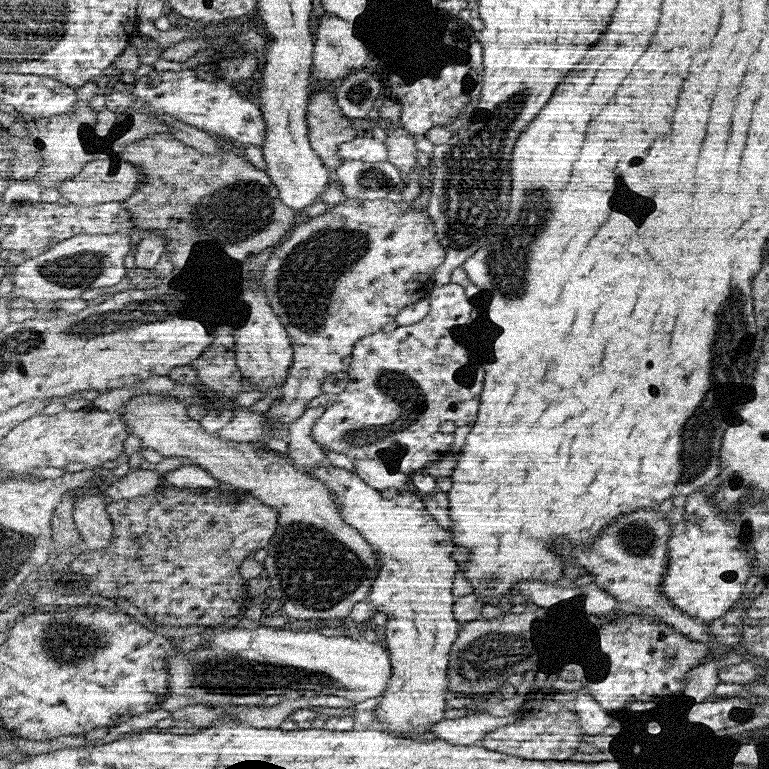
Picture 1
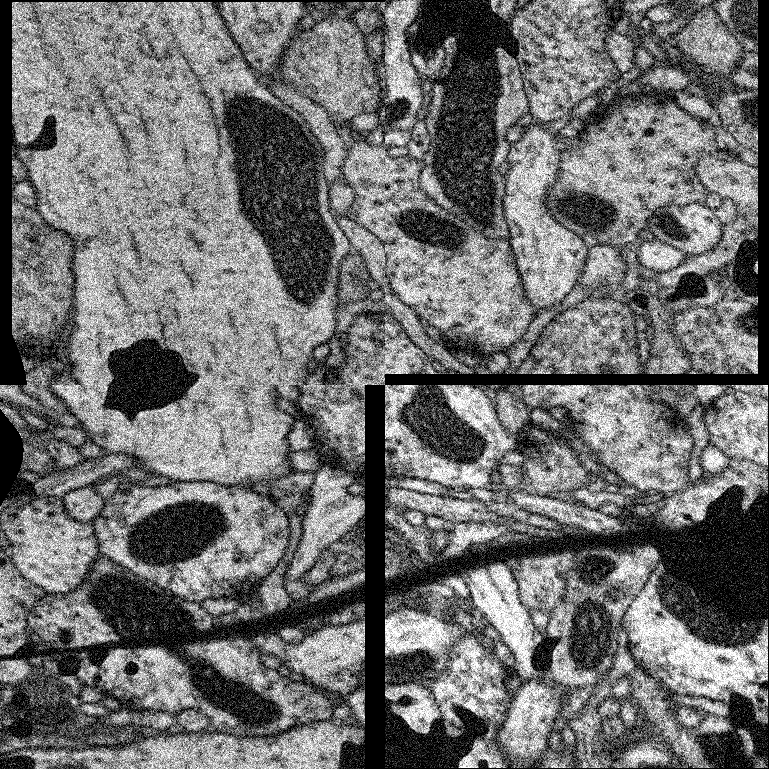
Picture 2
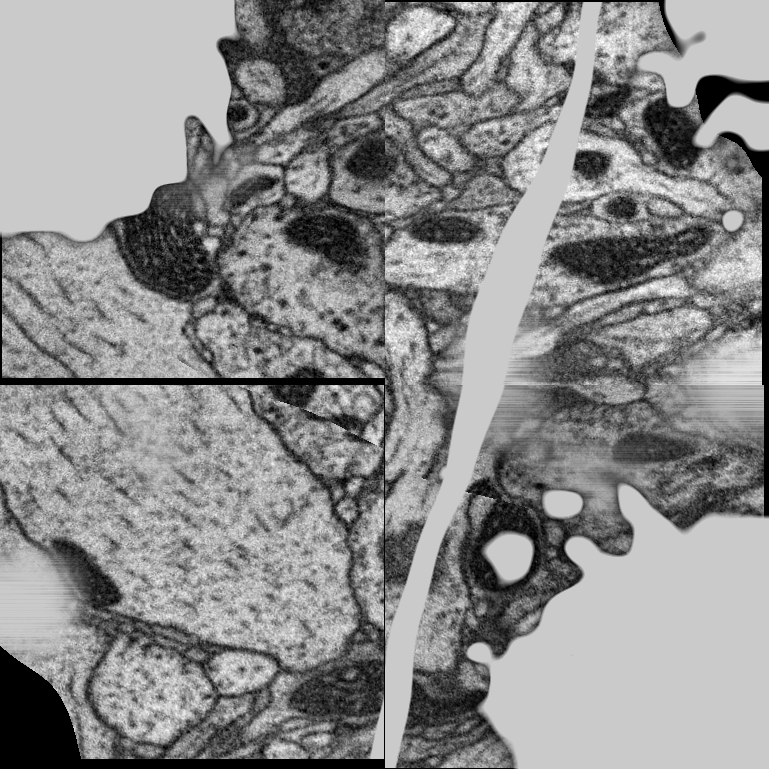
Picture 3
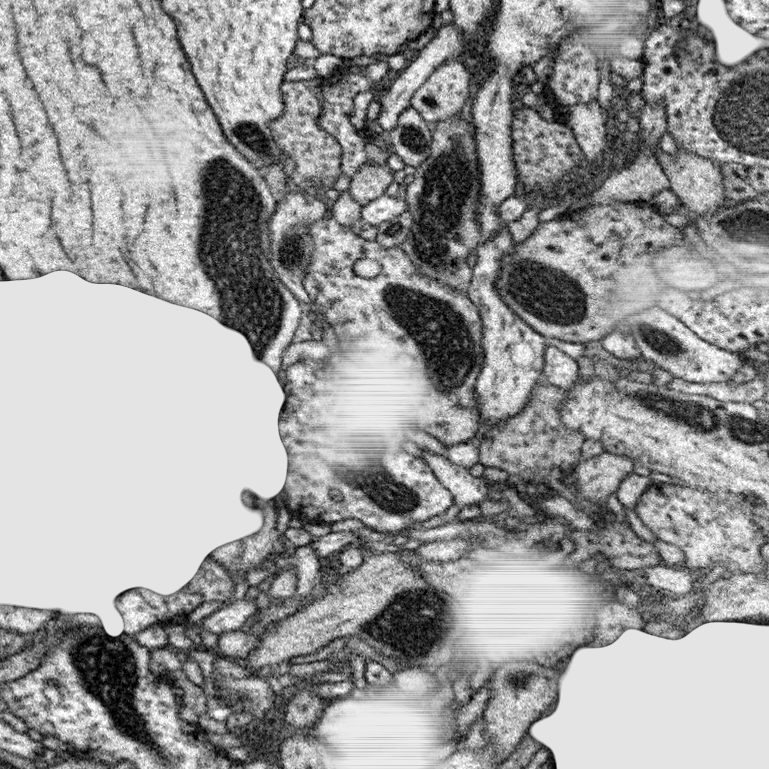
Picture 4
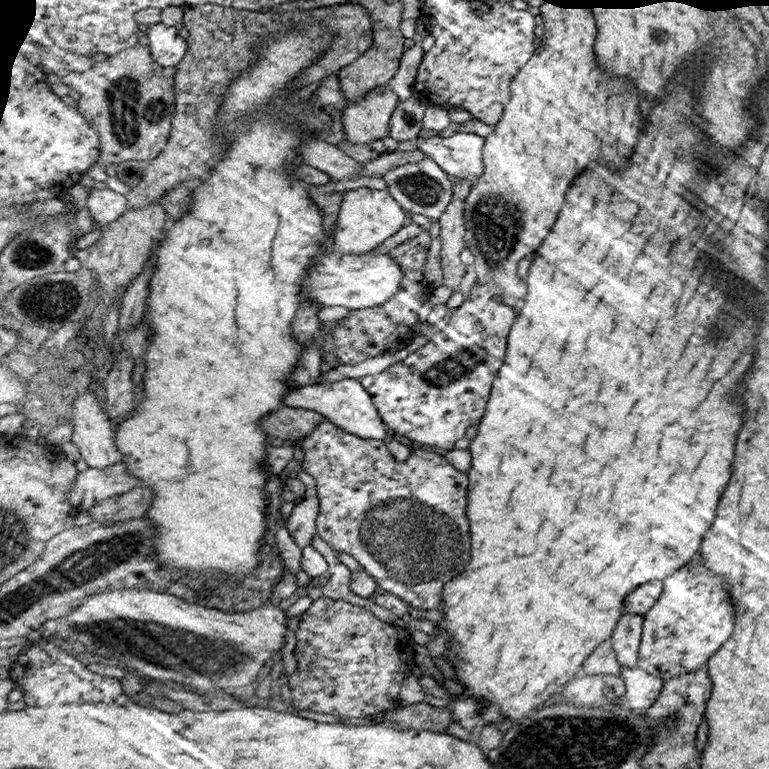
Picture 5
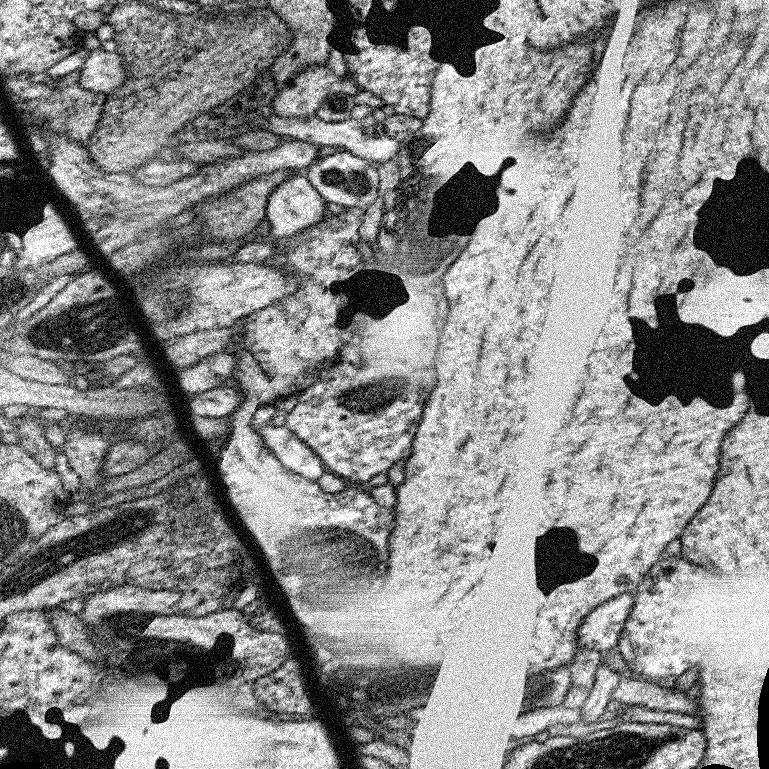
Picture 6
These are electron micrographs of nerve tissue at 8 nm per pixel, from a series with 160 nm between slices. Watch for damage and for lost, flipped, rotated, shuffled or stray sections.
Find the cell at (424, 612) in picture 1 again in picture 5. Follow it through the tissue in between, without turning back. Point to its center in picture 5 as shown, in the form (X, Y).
(405, 523)

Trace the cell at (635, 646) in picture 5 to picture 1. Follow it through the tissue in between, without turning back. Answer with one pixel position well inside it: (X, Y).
(591, 716)

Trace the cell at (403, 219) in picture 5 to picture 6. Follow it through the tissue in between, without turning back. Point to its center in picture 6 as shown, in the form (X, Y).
(293, 206)

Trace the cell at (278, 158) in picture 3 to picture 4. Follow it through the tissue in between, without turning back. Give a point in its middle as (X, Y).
(385, 208)

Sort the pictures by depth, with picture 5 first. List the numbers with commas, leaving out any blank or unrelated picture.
5, 6, 3, 1, 4, 2

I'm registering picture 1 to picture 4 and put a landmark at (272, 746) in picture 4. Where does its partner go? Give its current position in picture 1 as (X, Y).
(454, 698)

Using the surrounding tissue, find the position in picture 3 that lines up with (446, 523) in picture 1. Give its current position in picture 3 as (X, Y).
(347, 546)

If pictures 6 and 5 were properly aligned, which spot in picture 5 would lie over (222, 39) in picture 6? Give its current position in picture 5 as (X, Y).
(294, 37)

